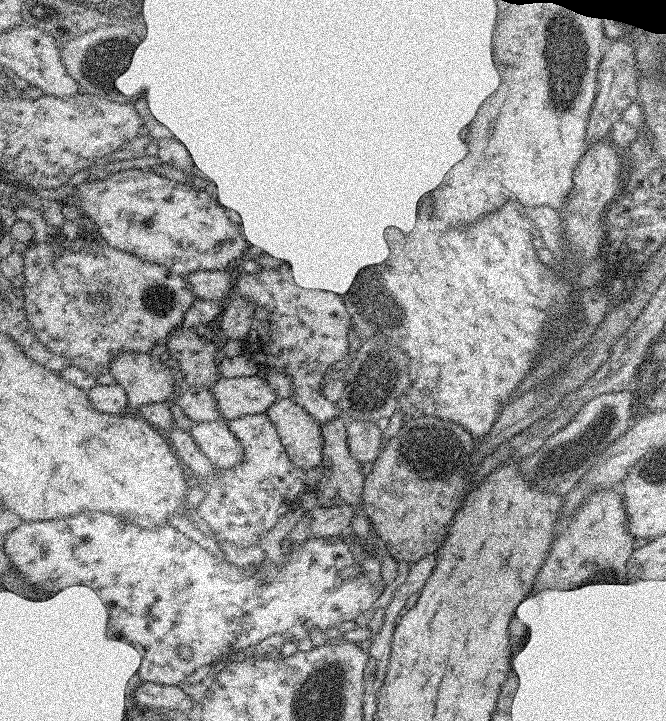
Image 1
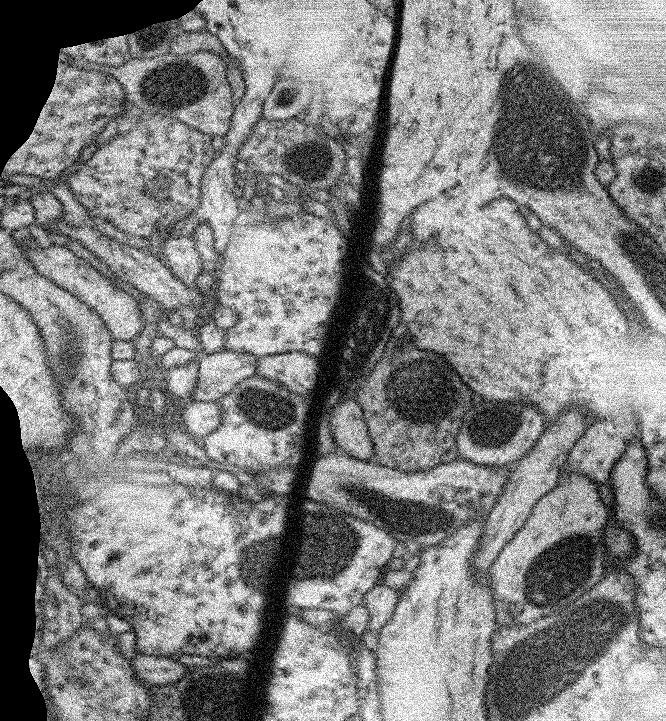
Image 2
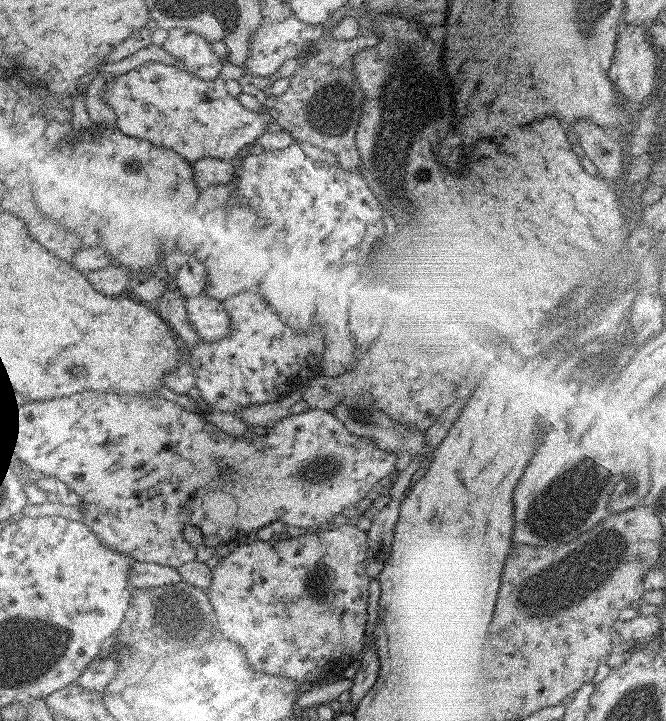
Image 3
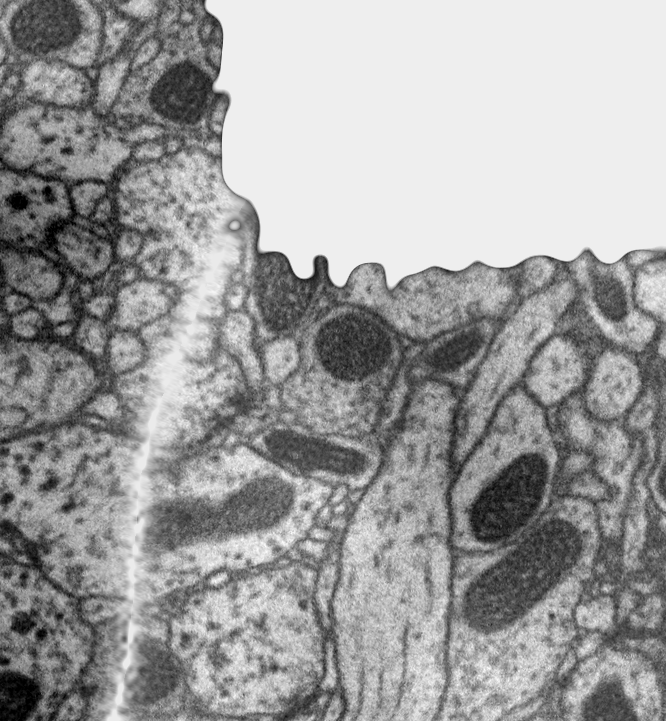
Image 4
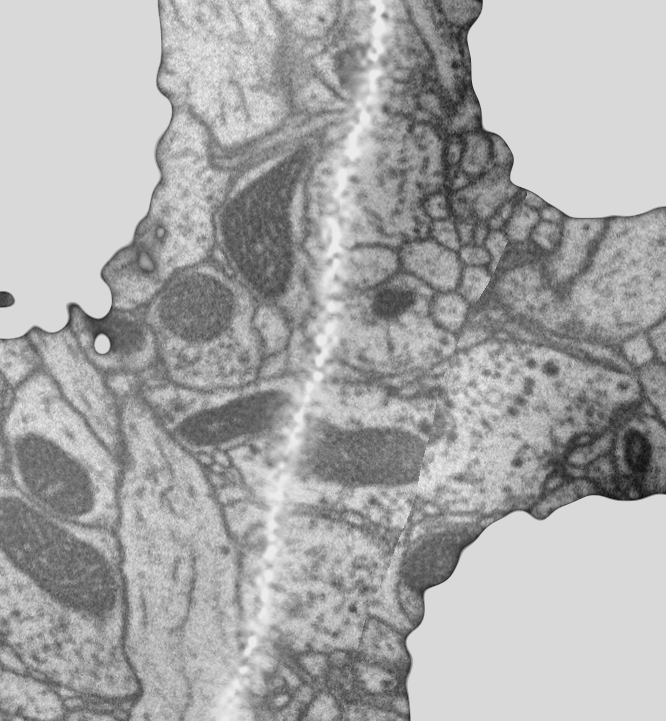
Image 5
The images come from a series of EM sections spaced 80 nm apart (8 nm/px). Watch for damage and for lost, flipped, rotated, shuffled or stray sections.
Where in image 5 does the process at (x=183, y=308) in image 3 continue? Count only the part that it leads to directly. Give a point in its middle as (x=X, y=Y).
(x=476, y=282)

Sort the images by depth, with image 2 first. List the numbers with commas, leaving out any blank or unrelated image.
2, 5, 4, 3, 1

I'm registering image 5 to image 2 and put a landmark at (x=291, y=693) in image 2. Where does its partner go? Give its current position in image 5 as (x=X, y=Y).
(x=307, y=594)

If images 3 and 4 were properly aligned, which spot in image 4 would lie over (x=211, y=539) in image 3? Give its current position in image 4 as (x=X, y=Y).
(x=158, y=589)

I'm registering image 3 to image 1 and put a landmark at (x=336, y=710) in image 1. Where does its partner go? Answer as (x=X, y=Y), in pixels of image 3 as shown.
(x=344, y=587)

